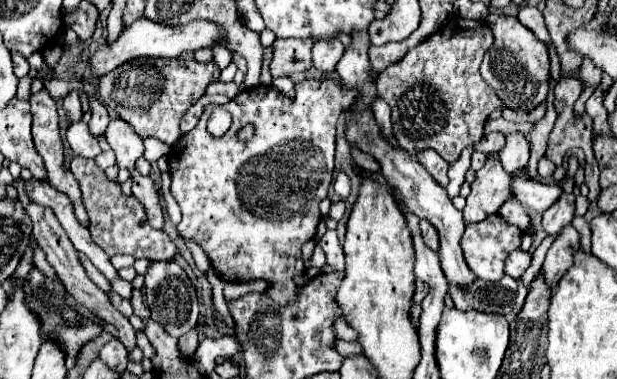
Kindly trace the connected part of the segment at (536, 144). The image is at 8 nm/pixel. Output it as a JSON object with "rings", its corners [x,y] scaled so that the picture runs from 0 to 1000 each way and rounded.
{"rings":[[[891,203],[891,251],[888,251],[888,261],[885,261],[888,293],[885,293],[885,303],[882,303],[875,319],[869,319],[865,335],[853,351],[853,367],[856,367],[856,377],[859,377],[856,456],[859,456],[859,467],[869,472],[869,478],[875,478],[875,462],[869,456],[869,430],[872,430],[872,425],[882,414],[882,404],[885,404],[888,356],[891,356],[891,346],[895,346],[895,335],[898,335],[898,319],[901,319],[901,288],[895,282],[895,261],[898,261],[895,240],[898,240],[898,224],[901,224],[901,219],[903,216]]]}

